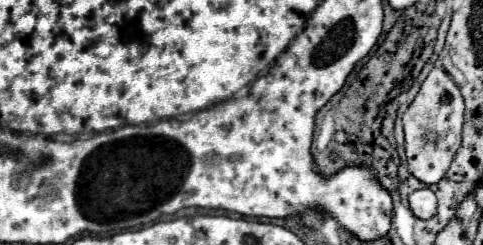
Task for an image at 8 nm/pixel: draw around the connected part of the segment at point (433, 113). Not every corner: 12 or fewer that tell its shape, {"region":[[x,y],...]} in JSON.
{"region":[[433,68],[403,114],[407,168],[435,184],[461,148],[465,100]]}

